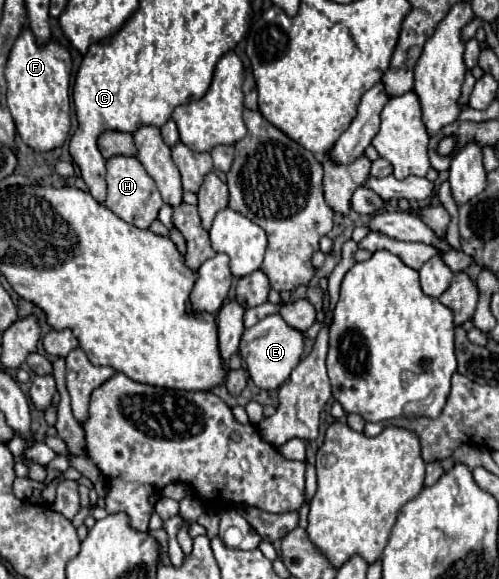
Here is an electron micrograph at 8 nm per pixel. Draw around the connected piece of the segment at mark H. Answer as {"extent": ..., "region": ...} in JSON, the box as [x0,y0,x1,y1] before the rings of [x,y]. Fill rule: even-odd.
{"extent":[105,155,163,229],"region":[[[113,155],[111,159],[105,161],[105,167],[107,167],[107,177],[105,177],[107,201],[105,201],[105,207],[111,209],[123,221],[127,221],[135,227],[147,229],[149,223],[153,219],[157,219],[157,213],[163,205],[163,199],[161,199],[161,193],[159,193],[155,181],[147,175],[147,171],[139,163],[139,159],[133,155]]]}

